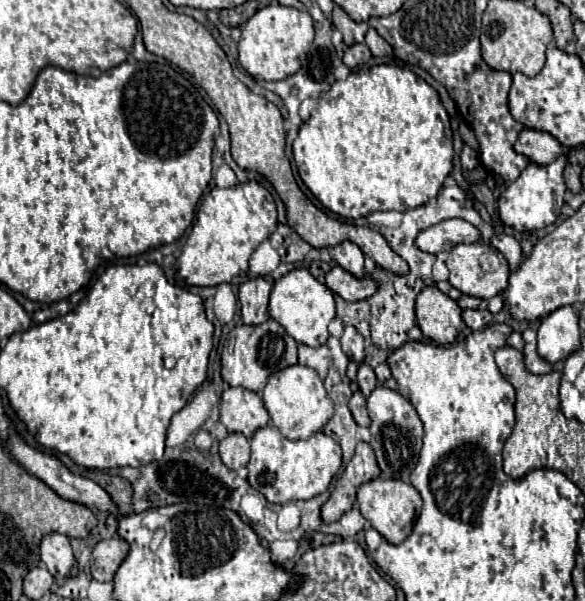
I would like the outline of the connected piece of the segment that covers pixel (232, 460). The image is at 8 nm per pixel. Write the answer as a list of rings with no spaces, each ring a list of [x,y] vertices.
[[[228,434],[220,442],[220,458],[230,470],[238,470],[250,460],[250,442],[242,434]]]

